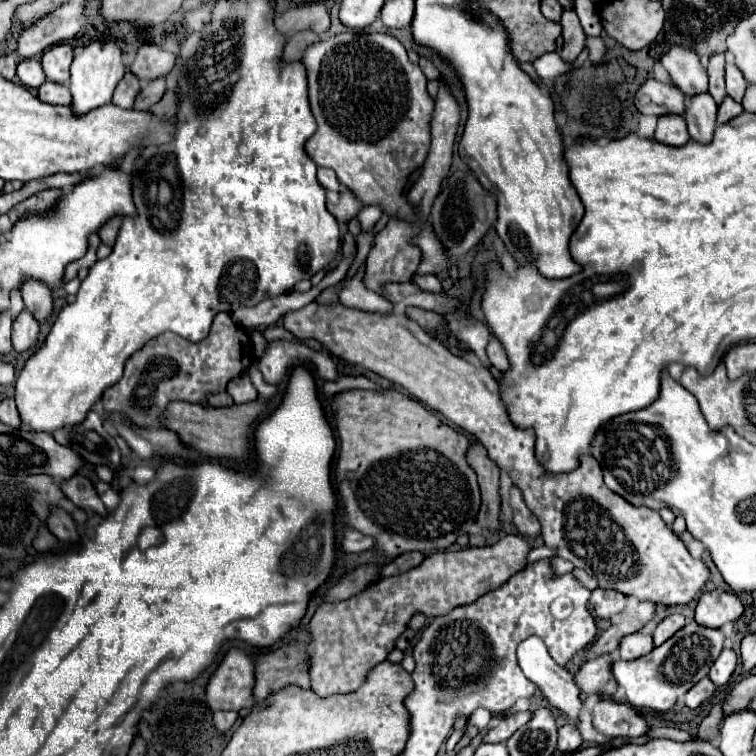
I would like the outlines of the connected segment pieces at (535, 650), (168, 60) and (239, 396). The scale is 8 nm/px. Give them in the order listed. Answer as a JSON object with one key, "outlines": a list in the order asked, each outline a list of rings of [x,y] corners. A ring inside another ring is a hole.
{"outlines":[[[[530,636],[530,638],[526,638],[526,640],[522,640],[522,642],[518,644],[518,664],[520,664],[522,672],[524,672],[524,674],[538,686],[538,690],[548,698],[548,702],[550,702],[552,706],[556,706],[560,712],[564,712],[570,720],[578,720],[578,712],[580,712],[580,708],[582,708],[582,702],[580,702],[580,698],[578,698],[578,696],[580,696],[580,690],[578,690],[578,686],[576,686],[572,674],[570,674],[564,666],[556,664],[556,662],[548,656],[548,650],[546,650],[544,642],[542,642],[538,636]]],[[[144,44],[138,50],[138,56],[132,64],[132,72],[142,80],[142,82],[150,82],[154,78],[166,76],[176,64],[176,54],[162,50],[156,44]]],[[[240,374],[240,376],[236,376],[234,380],[230,380],[230,384],[228,384],[228,394],[232,396],[236,404],[243,404],[258,398],[258,392],[256,392],[256,388],[252,386],[248,374]]]]}

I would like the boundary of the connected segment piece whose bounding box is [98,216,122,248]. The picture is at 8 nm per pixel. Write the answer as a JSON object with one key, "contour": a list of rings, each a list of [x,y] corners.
{"contour":[[[116,216],[114,220],[110,220],[108,224],[104,224],[102,226],[102,230],[98,232],[98,236],[102,238],[102,242],[106,244],[106,246],[114,246],[114,242],[116,242],[116,236],[118,236],[118,230],[120,230],[120,224],[122,224],[122,220]]]}

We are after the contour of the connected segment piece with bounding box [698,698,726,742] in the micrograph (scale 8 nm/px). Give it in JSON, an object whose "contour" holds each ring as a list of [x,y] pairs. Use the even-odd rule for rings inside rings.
{"contour":[[[726,698],[720,700],[718,704],[712,706],[710,714],[700,722],[700,728],[698,728],[698,740],[704,740],[704,742],[714,742],[716,736],[720,734],[720,722],[724,718],[722,714],[722,706],[724,706]]]}

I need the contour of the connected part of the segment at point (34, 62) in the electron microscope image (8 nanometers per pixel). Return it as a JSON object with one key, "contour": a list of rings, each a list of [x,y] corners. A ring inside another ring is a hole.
{"contour":[[[30,58],[30,60],[22,60],[18,64],[18,78],[26,88],[38,88],[46,76],[42,70],[42,64],[38,58]]]}

